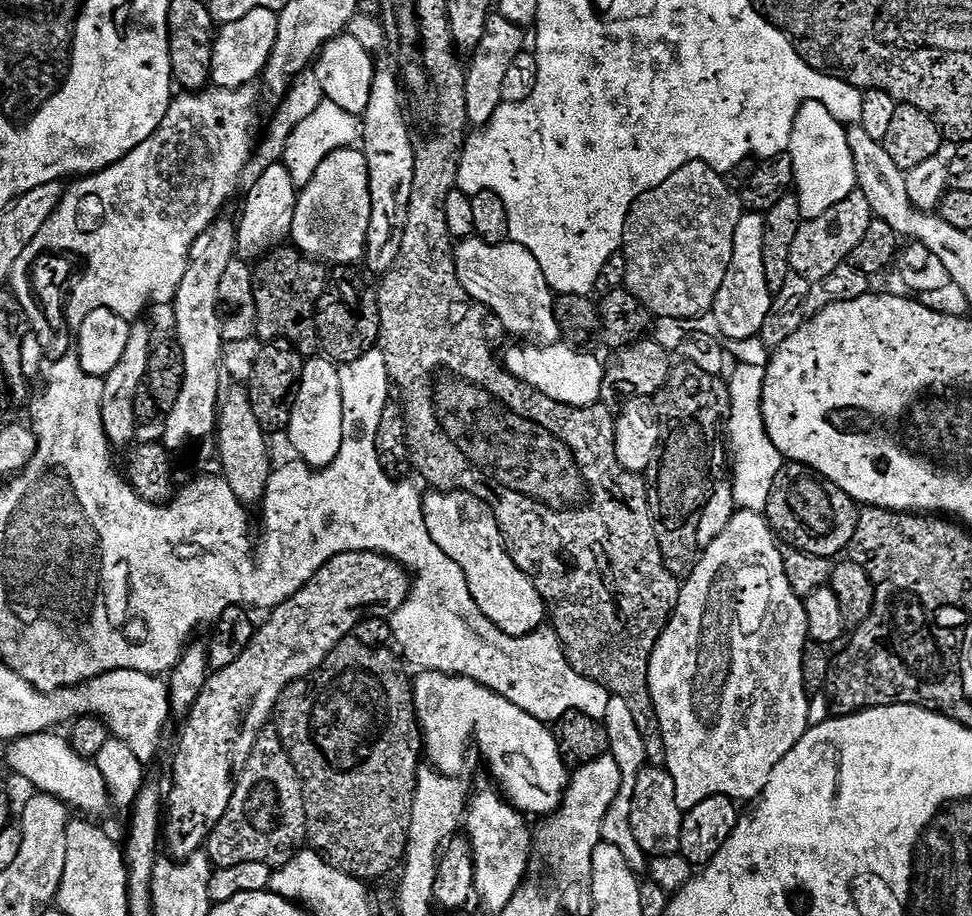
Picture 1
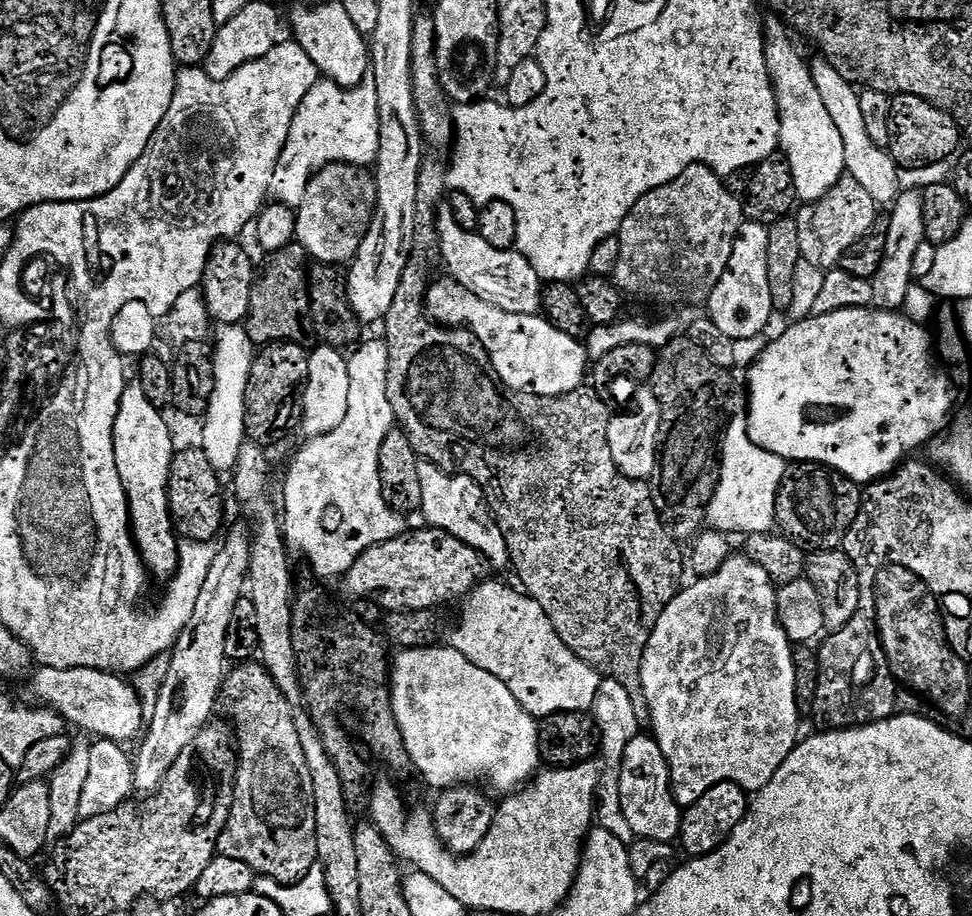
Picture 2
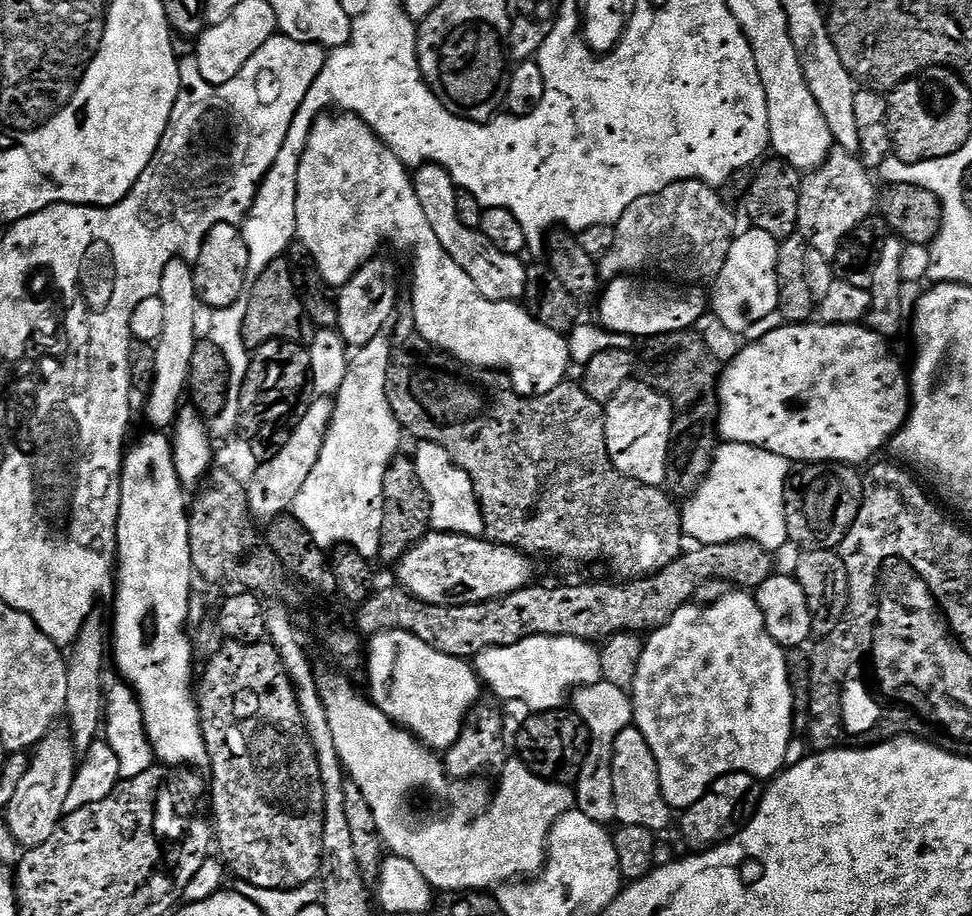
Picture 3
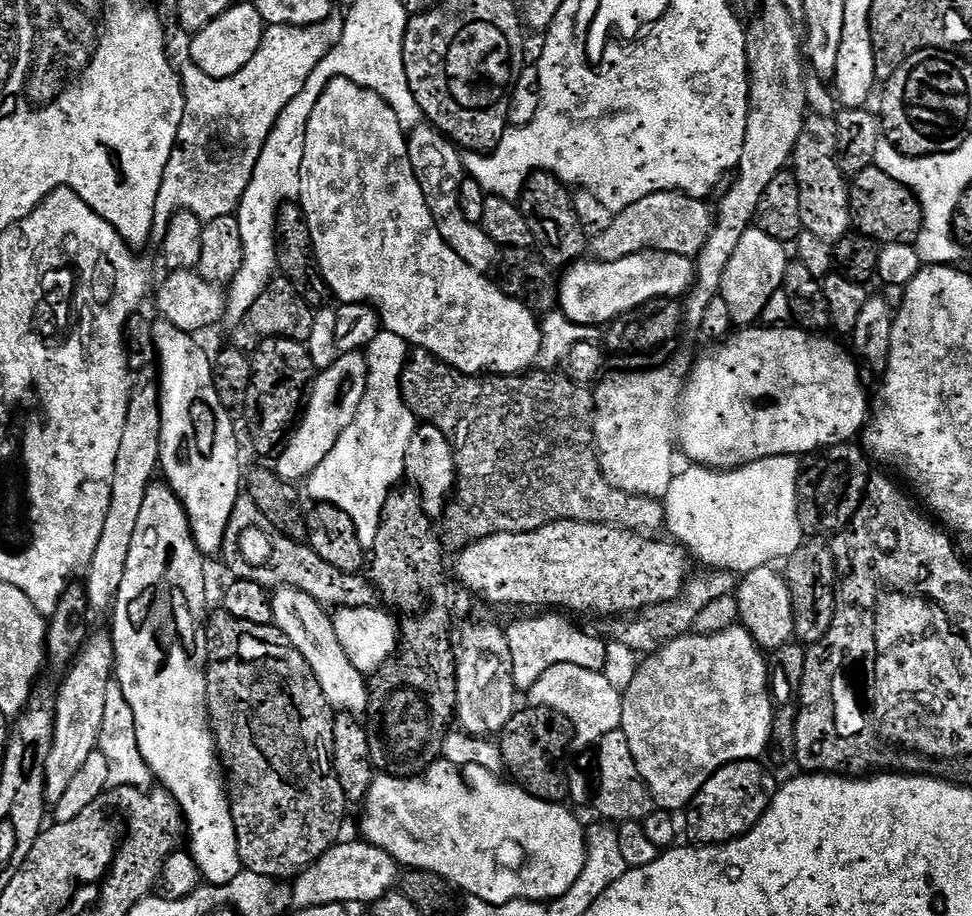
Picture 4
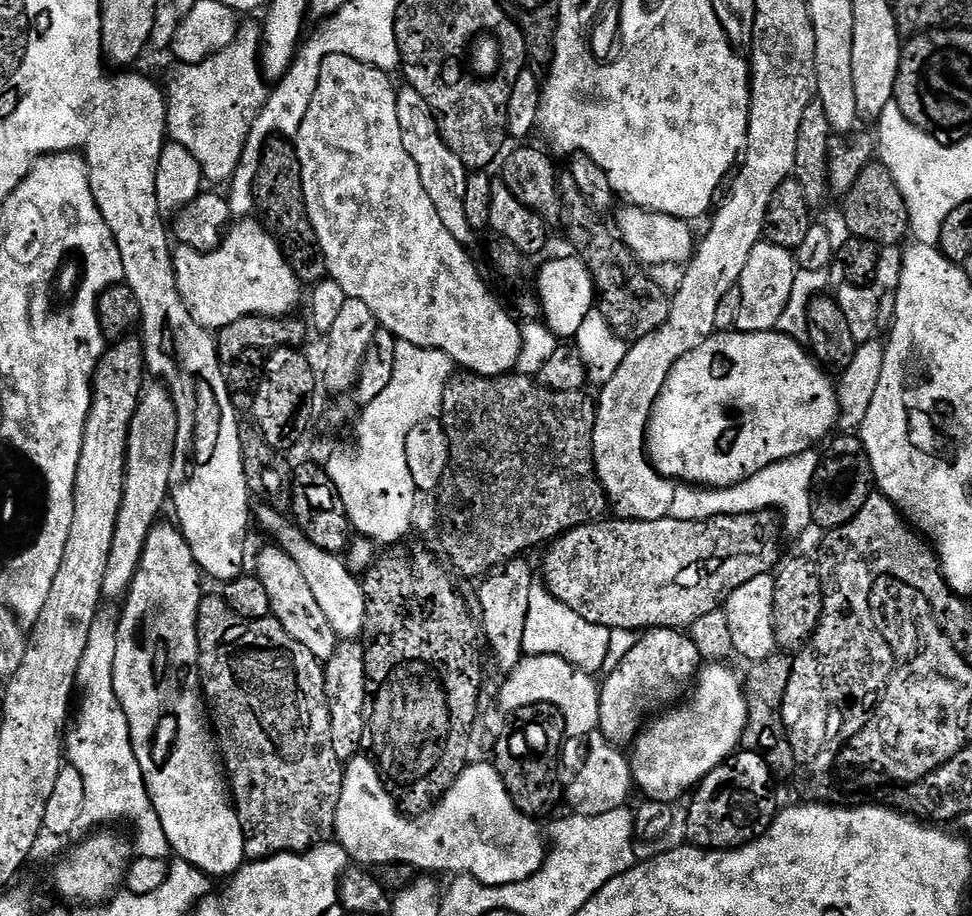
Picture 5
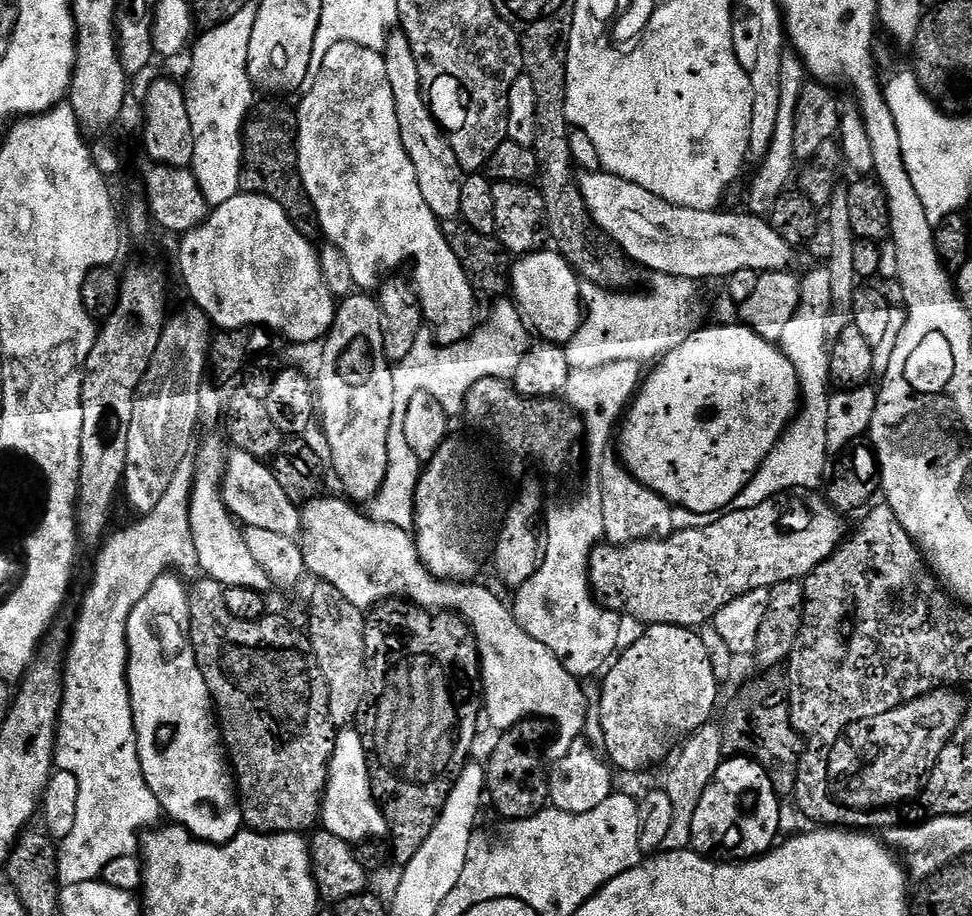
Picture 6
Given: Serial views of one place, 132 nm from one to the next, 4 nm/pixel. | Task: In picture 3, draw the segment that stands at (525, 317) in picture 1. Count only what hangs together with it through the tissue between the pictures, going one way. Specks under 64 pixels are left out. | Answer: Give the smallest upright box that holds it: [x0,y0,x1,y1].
[414,162,527,301]

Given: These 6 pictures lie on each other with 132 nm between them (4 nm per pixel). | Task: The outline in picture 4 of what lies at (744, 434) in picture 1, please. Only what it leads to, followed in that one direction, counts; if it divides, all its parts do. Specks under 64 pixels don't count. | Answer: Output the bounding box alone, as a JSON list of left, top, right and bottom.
[662,456,806,574]

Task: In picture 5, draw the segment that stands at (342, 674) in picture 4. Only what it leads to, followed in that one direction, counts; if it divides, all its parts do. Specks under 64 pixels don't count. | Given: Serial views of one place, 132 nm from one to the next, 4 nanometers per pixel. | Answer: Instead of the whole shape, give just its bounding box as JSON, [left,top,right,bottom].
[254,546,338,662]

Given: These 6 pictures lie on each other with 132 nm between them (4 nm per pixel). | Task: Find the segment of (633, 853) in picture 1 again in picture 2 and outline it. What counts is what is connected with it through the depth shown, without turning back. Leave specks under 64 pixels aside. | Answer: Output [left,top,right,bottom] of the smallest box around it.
[590,679,641,845]

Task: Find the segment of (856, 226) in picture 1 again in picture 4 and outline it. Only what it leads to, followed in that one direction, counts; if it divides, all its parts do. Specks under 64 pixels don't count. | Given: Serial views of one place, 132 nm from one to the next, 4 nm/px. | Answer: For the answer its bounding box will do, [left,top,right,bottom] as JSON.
[791,114,853,246]

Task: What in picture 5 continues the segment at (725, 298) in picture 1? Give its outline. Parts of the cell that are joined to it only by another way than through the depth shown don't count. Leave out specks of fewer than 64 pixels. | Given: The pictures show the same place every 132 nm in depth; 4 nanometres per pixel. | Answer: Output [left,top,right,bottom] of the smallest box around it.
[735,242,797,332]

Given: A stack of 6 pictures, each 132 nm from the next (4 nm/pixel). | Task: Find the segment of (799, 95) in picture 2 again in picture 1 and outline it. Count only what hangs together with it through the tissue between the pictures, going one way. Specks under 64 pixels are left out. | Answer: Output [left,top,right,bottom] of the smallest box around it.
[788,100,857,221]

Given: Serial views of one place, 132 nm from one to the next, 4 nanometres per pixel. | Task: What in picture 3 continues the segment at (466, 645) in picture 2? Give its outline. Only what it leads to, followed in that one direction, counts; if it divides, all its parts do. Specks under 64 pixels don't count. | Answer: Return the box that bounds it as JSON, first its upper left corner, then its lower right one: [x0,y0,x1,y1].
[474,636,602,713]

